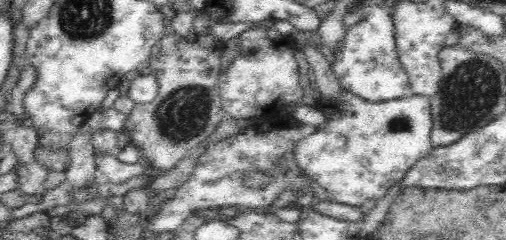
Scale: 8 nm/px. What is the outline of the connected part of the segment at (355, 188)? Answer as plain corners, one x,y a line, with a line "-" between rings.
344,91
336,94
336,98
321,97
316,108
326,115
326,120
316,125
316,132
300,140
291,152
296,166
320,186
328,201
358,210
367,203
376,203
386,196
394,181
403,179
408,170
432,151
431,102
424,97
409,95
384,102
368,102
356,94

